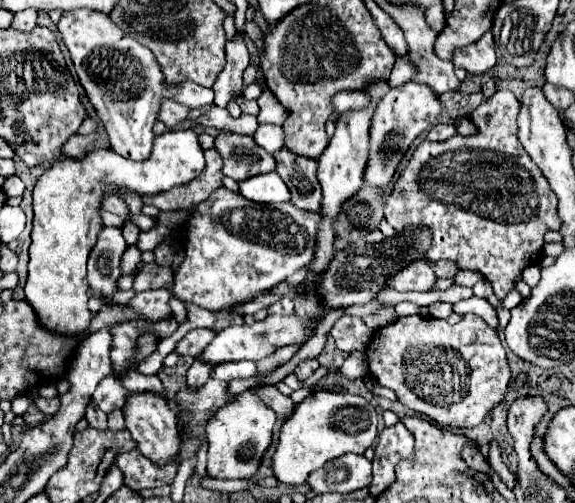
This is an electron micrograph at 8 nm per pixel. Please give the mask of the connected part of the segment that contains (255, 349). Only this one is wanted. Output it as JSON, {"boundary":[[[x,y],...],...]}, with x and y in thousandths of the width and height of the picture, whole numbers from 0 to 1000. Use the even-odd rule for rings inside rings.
{"boundary":[[[506,624],[506,628],[464,628],[461,636],[454,640],[440,640],[440,644],[423,644],[423,648],[398,648],[391,652],[388,660],[381,660],[367,688],[360,688],[350,704],[346,704],[346,716],[357,720],[357,724],[367,724],[367,728],[377,728],[377,724],[388,724],[388,720],[416,720],[416,716],[454,716],[454,712],[464,712],[468,704],[478,700],[478,692],[485,688],[496,688],[496,684],[527,684],[537,668],[544,668],[551,652],[551,640],[544,644],[527,644],[517,624]]]}

